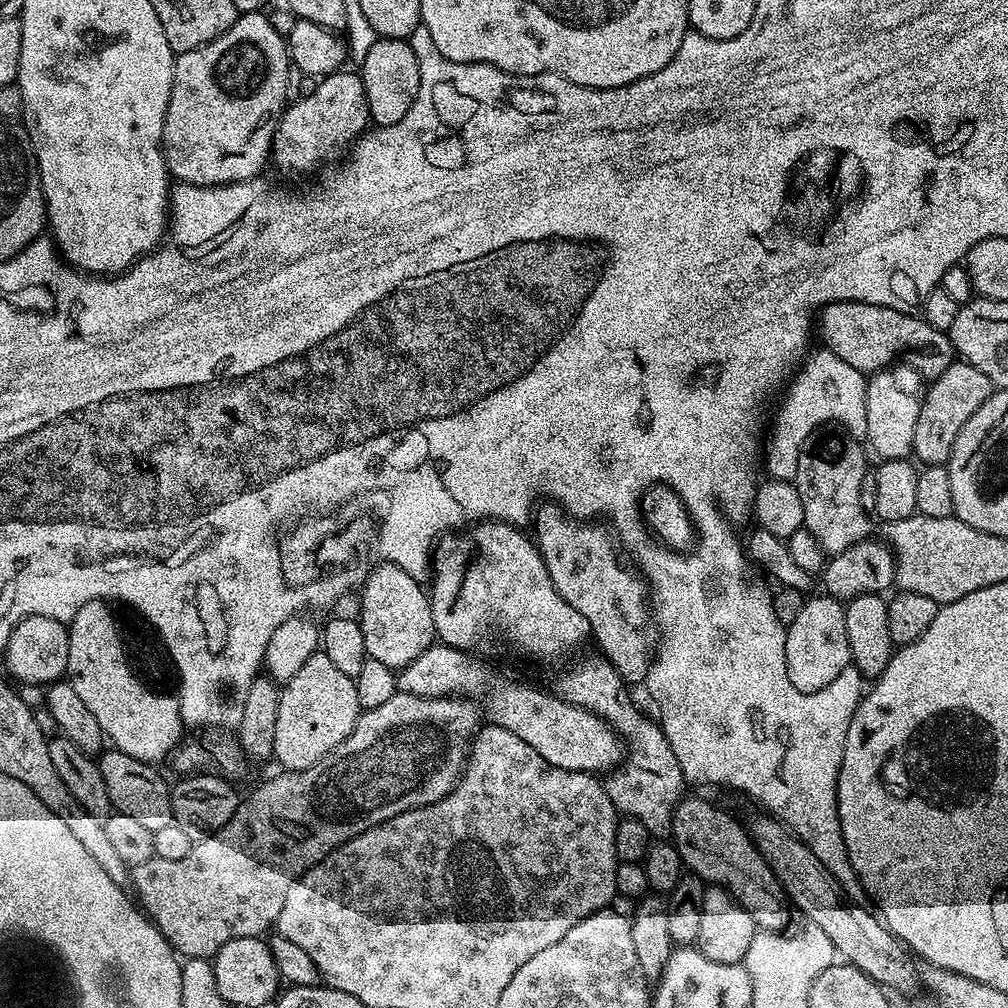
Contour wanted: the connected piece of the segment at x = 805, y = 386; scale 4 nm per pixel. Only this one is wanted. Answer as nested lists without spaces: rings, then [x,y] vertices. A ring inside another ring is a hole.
[[[819,350],[804,364],[804,369],[796,376],[796,381],[788,388],[788,397],[776,416],[776,429],[772,432],[772,449],[768,452],[768,468],[778,480],[795,481],[795,465],[800,449],[812,439],[821,426],[839,426],[852,439],[867,441],[866,430],[866,390],[868,380],[865,373],[854,370],[850,362],[842,362],[838,354]],[[819,424],[824,424],[820,425]],[[816,428],[816,429],[815,429]],[[788,464],[788,468],[784,468]]]

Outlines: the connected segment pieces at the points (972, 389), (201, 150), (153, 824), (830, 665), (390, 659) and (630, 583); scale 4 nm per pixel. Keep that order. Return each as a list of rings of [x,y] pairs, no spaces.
[[[953,362],[941,376],[935,377],[929,384],[932,385],[929,388],[927,385],[923,393],[918,410],[918,422],[914,426],[912,456],[924,466],[947,465],[954,450],[954,442],[958,434],[962,434],[962,426],[970,422],[978,406],[982,406],[992,397],[994,386],[990,378],[982,374],[982,370],[974,370],[974,366],[963,362]]]
[[[246,12],[237,15],[236,21],[218,38],[214,38],[209,44],[200,44],[194,50],[181,52],[175,57],[172,66],[172,89],[170,90],[170,102],[168,113],[164,119],[164,139],[162,151],[168,162],[168,171],[179,183],[197,184],[203,188],[215,188],[221,184],[237,184],[243,180],[254,180],[261,175],[264,163],[270,160],[272,139],[276,133],[276,127],[280,124],[280,116],[284,113],[289,103],[288,96],[288,68],[290,72],[290,57],[288,46],[282,32],[279,32],[264,12]]]
[[[105,750],[99,753],[98,763],[102,770],[102,779],[106,782],[106,794],[110,794],[110,802],[115,811],[135,818],[141,826],[146,826],[146,830],[151,832],[157,832],[164,829],[165,826],[173,824],[172,790],[169,781],[164,781],[164,776],[159,772],[161,770],[159,767],[142,762],[138,758],[130,758],[130,754],[115,750]]]
[[[827,594],[816,595],[809,595],[798,618],[786,625],[786,674],[799,692],[817,692],[830,686],[852,662],[846,638],[845,605]]]
[[[379,564],[372,573],[365,578],[359,589],[360,613],[358,619],[362,626],[362,638],[366,638],[366,650],[369,660],[377,660],[397,670],[405,668],[414,658],[418,658],[436,640],[434,630],[434,614],[432,613],[432,601],[429,593],[422,589],[421,581],[410,578],[406,570],[402,570],[396,564]]]
[[[544,502],[535,509],[535,524],[534,540],[540,553],[544,555],[546,570],[550,574],[558,594],[566,602],[570,602],[570,606],[574,606],[574,609],[578,610],[583,618],[586,618],[591,635],[594,640],[596,636],[597,642],[600,643],[599,651],[616,667],[621,679],[629,685],[630,683],[636,684],[639,680],[641,683],[647,675],[650,663],[650,644],[648,648],[648,640],[644,637],[644,623],[649,623],[650,620],[649,613],[646,611],[645,585],[639,579],[636,581],[616,561],[616,552],[612,549],[613,541],[610,539],[609,533],[607,531],[604,533],[602,529],[596,528],[600,526],[595,523],[570,518],[568,513],[555,503]]]

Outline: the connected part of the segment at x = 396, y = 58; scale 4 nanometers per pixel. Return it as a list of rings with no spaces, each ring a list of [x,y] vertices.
[[[376,38],[373,41],[364,52],[364,61],[358,67],[358,75],[366,90],[371,123],[385,128],[394,126],[394,122],[402,122],[402,118],[406,118],[406,110],[414,106],[420,85],[420,60],[408,40]]]

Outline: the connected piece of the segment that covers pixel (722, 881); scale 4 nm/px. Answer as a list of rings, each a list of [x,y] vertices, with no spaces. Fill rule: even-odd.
[[[681,799],[676,806],[676,811],[672,813],[672,831],[670,833],[678,854],[684,860],[685,869],[691,875],[699,876],[705,885],[724,889],[736,903],[744,907],[746,914],[750,914],[750,918],[754,918],[757,929],[783,933],[787,929],[784,927],[788,924],[789,905],[781,899],[782,885],[776,881],[776,875],[772,873],[770,866],[762,858],[762,854],[748,834],[747,827],[743,823],[739,824],[730,813],[715,808],[708,800],[688,799]]]

